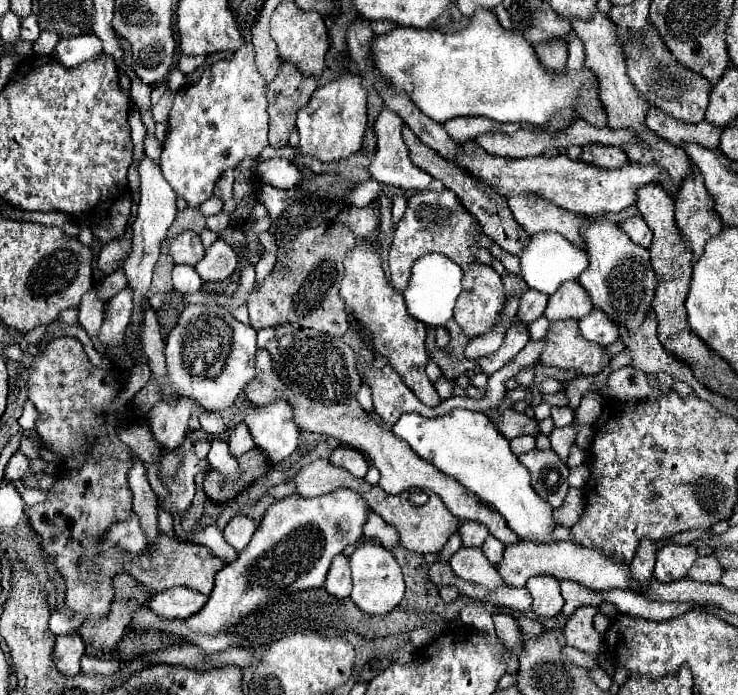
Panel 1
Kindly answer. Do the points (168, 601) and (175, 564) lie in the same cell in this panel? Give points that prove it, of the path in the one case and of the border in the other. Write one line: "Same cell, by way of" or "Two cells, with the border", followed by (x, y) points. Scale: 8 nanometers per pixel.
Two cells, with the border (152, 595), (164, 591), (169, 591), (174, 587), (184, 586), (188, 587), (188, 589), (194, 589), (194, 591), (202, 593), (202, 595), (209, 596)

